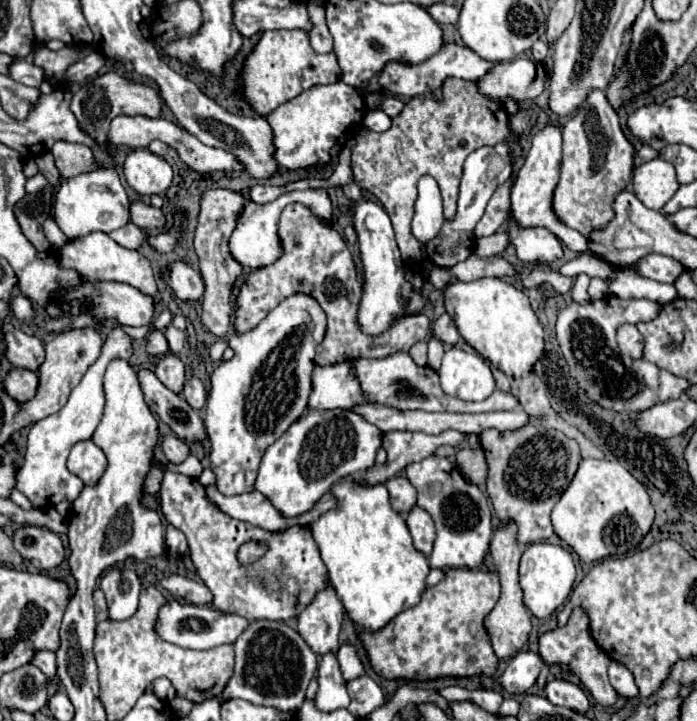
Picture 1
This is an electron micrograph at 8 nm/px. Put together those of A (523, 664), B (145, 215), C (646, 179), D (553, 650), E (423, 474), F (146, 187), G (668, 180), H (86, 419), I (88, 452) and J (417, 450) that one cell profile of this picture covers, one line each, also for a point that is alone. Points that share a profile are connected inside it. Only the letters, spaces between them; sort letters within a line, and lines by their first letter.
A
B
C G
D
E
F
H
I
J

